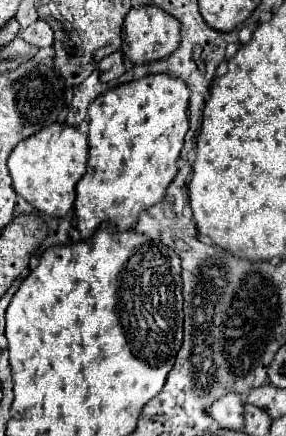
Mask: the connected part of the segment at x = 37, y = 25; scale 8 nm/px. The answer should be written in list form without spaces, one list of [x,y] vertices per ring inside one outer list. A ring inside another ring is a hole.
[[[42,19],[34,21],[34,23],[28,25],[26,29],[20,29],[20,37],[22,37],[24,41],[36,45],[36,47],[48,47],[48,45],[52,45],[52,41],[54,41],[54,39],[52,39],[52,29],[50,29]]]

